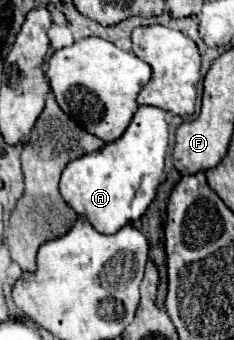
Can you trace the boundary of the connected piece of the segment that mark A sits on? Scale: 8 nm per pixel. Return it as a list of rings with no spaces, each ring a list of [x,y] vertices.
[[[140,106],[120,140],[68,162],[60,178],[60,194],[66,204],[74,208],[78,216],[86,218],[98,232],[114,234],[122,226],[138,220],[154,200],[164,170],[166,148],[166,112],[156,106]]]

